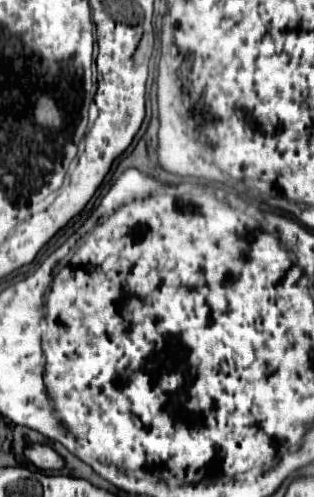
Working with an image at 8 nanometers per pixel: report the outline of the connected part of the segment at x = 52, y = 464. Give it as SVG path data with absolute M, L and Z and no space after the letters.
M30 445L24 453L42 471L60 471L64 467L64 459L48 445Z

